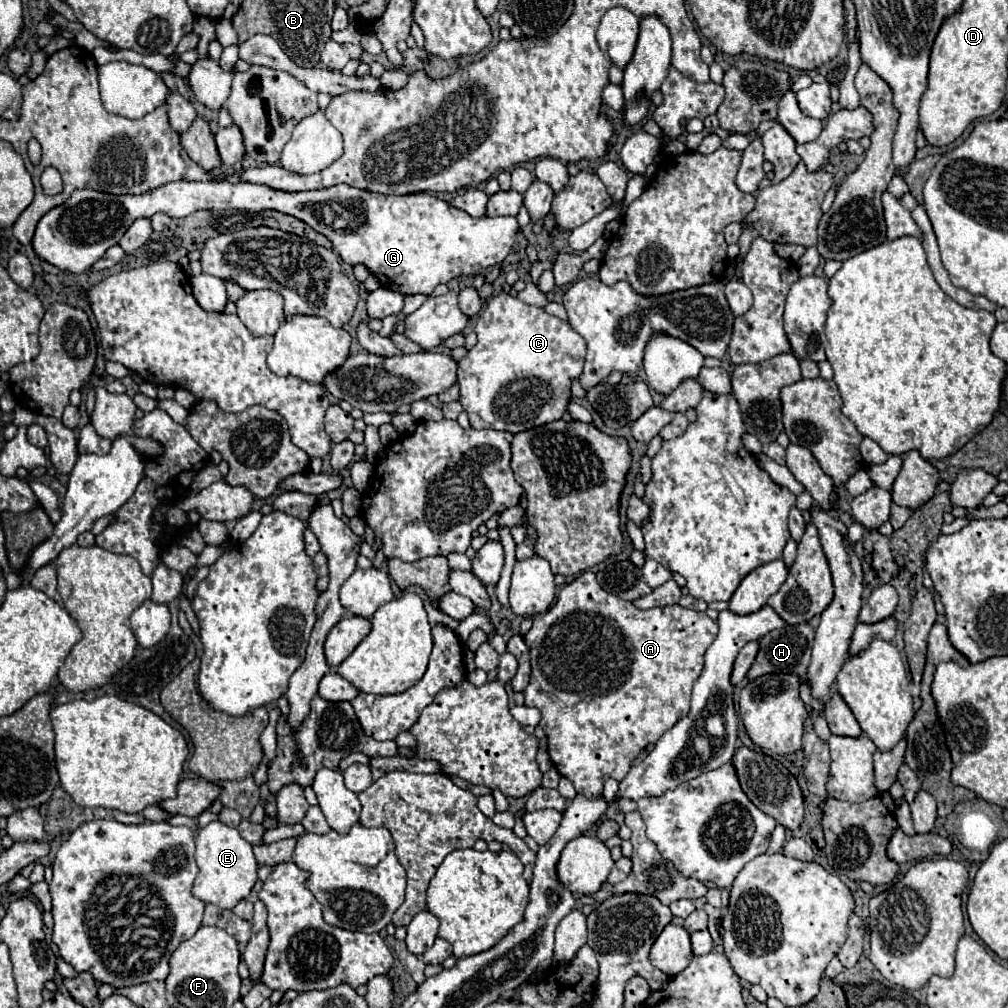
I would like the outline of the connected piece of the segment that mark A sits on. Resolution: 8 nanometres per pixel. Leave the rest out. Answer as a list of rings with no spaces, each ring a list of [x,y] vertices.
[[[584,571],[580,573],[572,583],[564,585],[564,589],[560,591],[556,603],[542,615],[534,617],[534,625],[532,629],[524,635],[524,641],[530,649],[530,663],[532,663],[532,677],[528,687],[524,689],[524,697],[526,697],[526,705],[528,707],[536,707],[542,713],[542,729],[546,731],[548,737],[548,755],[554,763],[554,767],[558,769],[558,773],[566,779],[572,781],[572,785],[576,787],[576,791],[580,795],[584,795],[586,799],[596,799],[602,795],[602,785],[606,779],[616,779],[622,781],[632,765],[632,761],[648,747],[654,745],[660,735],[664,731],[668,731],[678,719],[686,717],[690,711],[690,693],[692,693],[692,685],[698,679],[702,667],[704,667],[704,653],[708,649],[708,645],[716,639],[718,633],[718,623],[712,621],[706,613],[698,613],[680,605],[670,605],[670,607],[654,607],[648,611],[636,609],[630,601],[618,599],[616,595],[606,593],[598,581],[596,575],[592,571]]]

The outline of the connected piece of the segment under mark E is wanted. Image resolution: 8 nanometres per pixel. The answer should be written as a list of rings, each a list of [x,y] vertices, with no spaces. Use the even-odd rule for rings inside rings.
[[[220,821],[208,823],[196,835],[196,863],[198,863],[198,877],[192,887],[192,895],[204,903],[218,905],[222,909],[234,909],[238,901],[246,899],[258,881],[258,863],[252,853],[252,845],[244,841],[234,827],[226,827]]]

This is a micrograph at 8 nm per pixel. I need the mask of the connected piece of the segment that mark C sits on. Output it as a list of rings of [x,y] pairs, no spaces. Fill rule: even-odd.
[[[500,293],[486,301],[480,317],[476,319],[478,343],[458,361],[458,385],[460,405],[470,417],[474,429],[500,429],[508,433],[528,431],[532,427],[546,425],[564,415],[572,397],[572,377],[578,377],[584,367],[586,341],[562,319],[548,315],[540,307],[522,303],[520,299]]]

